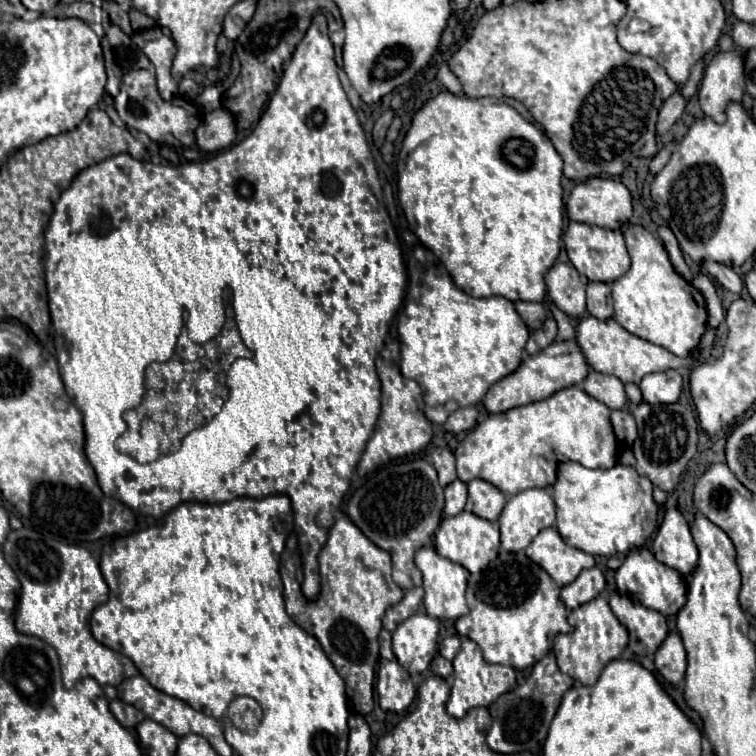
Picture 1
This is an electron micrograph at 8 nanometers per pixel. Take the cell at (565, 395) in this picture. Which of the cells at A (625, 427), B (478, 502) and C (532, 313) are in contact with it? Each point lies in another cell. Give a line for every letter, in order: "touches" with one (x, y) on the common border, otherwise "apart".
A: touches (612, 425)
B: touches (489, 483)
C: apart

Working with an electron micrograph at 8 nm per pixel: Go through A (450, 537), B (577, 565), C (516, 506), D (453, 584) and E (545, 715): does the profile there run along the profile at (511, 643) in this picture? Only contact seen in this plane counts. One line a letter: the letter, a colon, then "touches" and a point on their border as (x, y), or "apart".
A: touches (487, 564)
B: touches (542, 568)
C: touches (512, 551)
D: touches (465, 599)
E: touches (539, 659)

